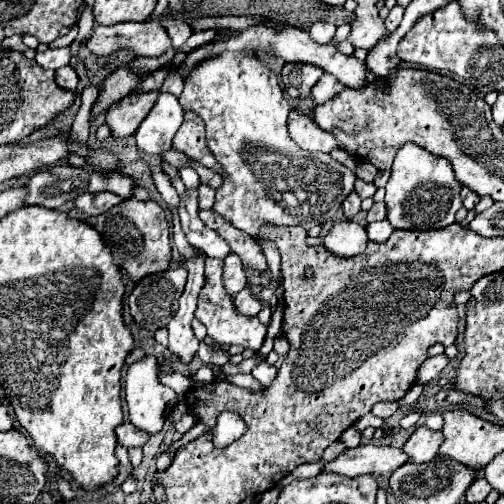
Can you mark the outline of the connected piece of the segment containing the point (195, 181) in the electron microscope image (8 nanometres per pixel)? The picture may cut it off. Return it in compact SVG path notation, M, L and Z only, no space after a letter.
M189 165L182 167L179 170L179 173L181 180L184 182L184 185L187 188L198 188L198 186L201 184L198 174Z

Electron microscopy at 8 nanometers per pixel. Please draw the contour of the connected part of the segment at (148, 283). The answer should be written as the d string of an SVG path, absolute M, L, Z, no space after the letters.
M174 266L174 268L168 268L168 272L160 272L160 276L148 276L148 280L140 280L140 284L136 284L136 288L132 290L128 298L128 306L130 306L134 322L140 328L154 332L158 328L164 328L168 320L172 320L178 308L178 298L186 284L186 274L188 270L184 266Z

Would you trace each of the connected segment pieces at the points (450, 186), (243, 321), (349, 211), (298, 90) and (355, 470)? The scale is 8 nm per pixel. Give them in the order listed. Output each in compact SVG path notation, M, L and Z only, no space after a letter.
M404 144L394 158L392 174L390 174L390 180L386 184L386 198L384 198L384 204L388 208L386 218L394 230L438 230L438 228L446 228L454 222L456 212L462 208L460 188L462 188L462 184L456 180L448 160L434 156L416 144Z
M206 258L206 282L204 288L200 290L198 296L198 308L196 308L196 318L208 328L208 336L212 336L218 344L240 344L242 348L252 348L258 350L266 338L266 324L262 324L258 320L258 316L244 316L240 312L236 312L234 306L234 298L228 296L224 282L222 282L222 270L224 270L224 262L216 260L216 258Z
M350 192L348 194L348 198L344 200L344 204L342 204L342 210L344 210L344 216L346 218L352 218L352 216L356 216L358 212L360 212L360 196L356 194L356 192Z
M302 62L284 64L284 70L282 70L284 90L294 100L306 98L320 76L322 76L322 70L312 66L312 64L302 64Z
M362 444L358 448L350 448L336 460L324 464L324 472L336 472L348 478L356 478L362 474L394 472L406 462L408 462L408 454L404 454L402 448Z

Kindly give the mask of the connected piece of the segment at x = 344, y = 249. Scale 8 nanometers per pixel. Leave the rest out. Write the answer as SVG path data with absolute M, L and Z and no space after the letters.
M338 222L332 226L324 238L324 246L336 256L358 256L366 250L368 234L366 228L358 222Z

